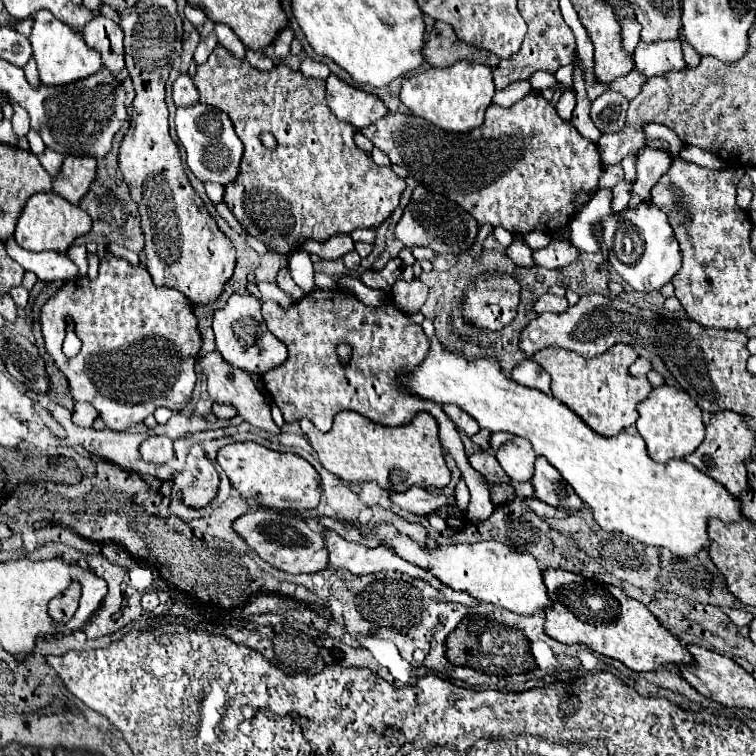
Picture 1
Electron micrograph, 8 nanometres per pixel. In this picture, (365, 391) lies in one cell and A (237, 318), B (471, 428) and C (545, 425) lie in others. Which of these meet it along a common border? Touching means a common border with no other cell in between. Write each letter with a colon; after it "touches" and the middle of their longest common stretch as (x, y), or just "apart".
A: touches (276, 339)
B: touches (449, 418)
C: touches (412, 369)

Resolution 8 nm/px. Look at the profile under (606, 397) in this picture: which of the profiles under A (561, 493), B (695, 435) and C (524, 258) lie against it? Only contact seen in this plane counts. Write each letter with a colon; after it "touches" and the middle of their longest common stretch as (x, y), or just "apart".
A: apart
B: touches (638, 403)
C: apart

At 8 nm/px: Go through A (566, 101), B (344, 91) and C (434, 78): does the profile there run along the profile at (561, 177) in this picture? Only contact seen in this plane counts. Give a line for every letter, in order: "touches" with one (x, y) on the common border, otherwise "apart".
A: touches (560, 116)
B: touches (373, 121)
C: touches (448, 130)

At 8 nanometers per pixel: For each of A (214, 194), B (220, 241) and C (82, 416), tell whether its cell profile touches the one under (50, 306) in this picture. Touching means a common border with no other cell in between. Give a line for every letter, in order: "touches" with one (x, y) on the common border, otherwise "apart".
A: apart
B: touches (166, 286)
C: touches (91, 404)

